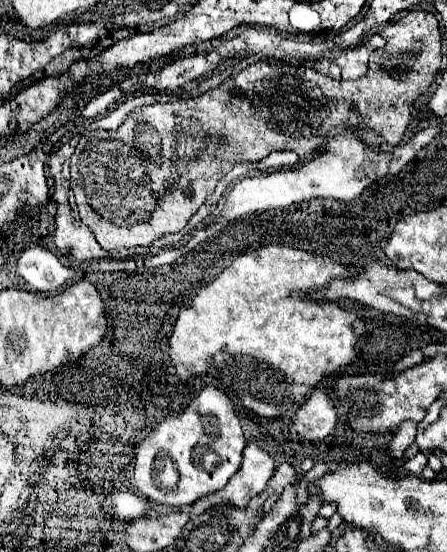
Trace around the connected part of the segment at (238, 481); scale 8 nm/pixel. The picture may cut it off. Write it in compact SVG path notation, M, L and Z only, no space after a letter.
M247 444L237 474L227 482L225 488L196 501L192 506L191 518L227 504L235 508L245 508L253 496L267 490L267 482L271 480L273 470L275 470L275 460L259 446Z

